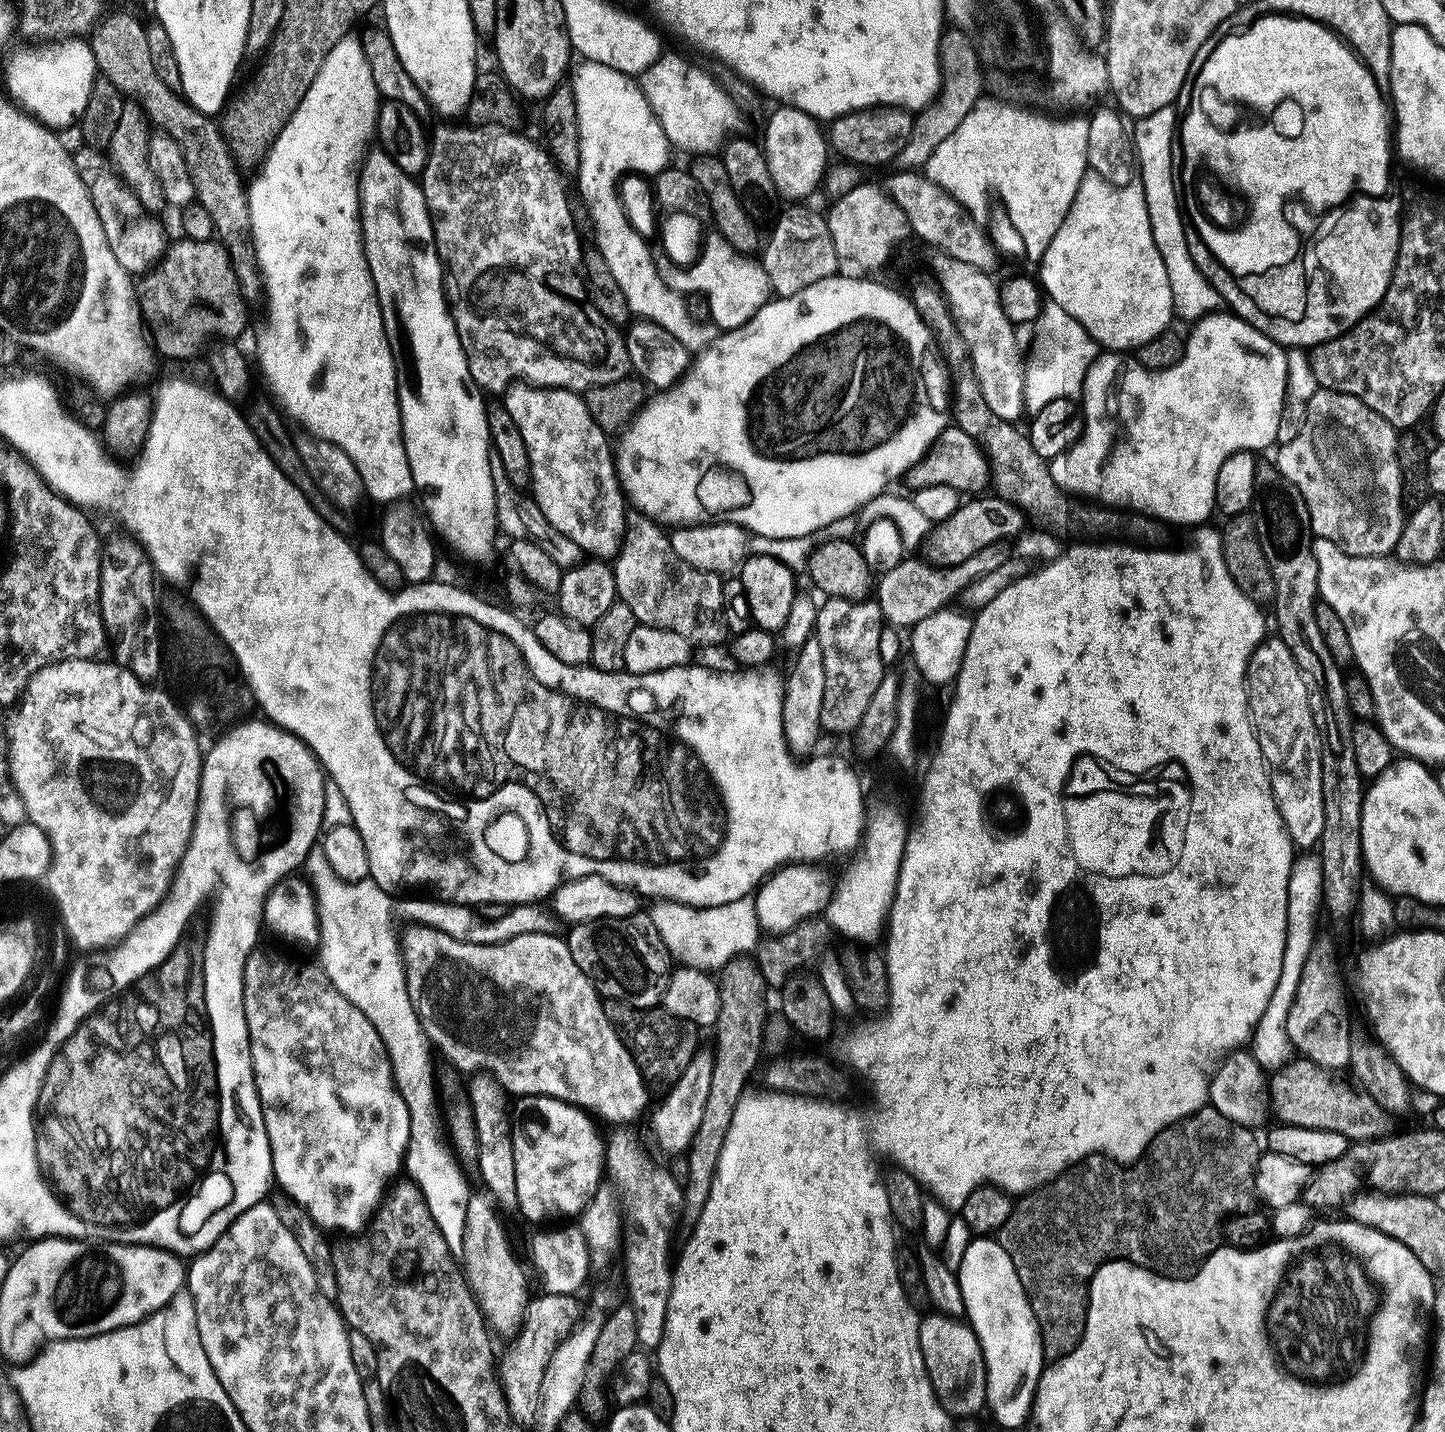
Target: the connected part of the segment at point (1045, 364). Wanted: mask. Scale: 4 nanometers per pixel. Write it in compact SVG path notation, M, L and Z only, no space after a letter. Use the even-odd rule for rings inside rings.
M1048 306L1041 311L1036 326L1044 338L1044 346L1038 360L1029 362L1024 372L1024 411L1035 414L1042 406L1050 406L1055 400L1076 398L1084 391L1084 379L1090 366L1096 361L1098 345L1094 337L1066 310Z

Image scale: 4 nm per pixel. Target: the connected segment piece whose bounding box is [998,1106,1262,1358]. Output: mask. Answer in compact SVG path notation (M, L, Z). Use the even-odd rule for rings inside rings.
M1205 1106L1192 1113L1191 1116L1184 1116L1181 1120L1175 1120L1173 1124L1167 1124L1167 1126L1165 1126L1165 1128L1162 1129L1161 1132L1149 1142L1148 1147L1143 1149L1140 1155L1135 1157L1135 1159L1129 1163L1132 1164L1129 1166L1129 1168L1119 1168L1120 1164L1117 1163L1117 1161L1109 1160L1107 1156L1093 1154L1089 1156L1087 1160L1080 1160L1077 1162L1077 1164L1072 1164L1069 1166L1066 1171L1053 1175L1052 1179L1049 1180L1048 1183L1043 1184L1043 1186L1040 1188L1032 1189L1032 1191L1027 1194L1021 1195L1019 1199L1013 1203L1010 1218L1006 1218L1006 1222L1001 1226L998 1233L998 1239L1000 1241L1000 1245L1002 1246L1002 1250L1006 1250L1006 1254L1010 1254L1010 1262L1014 1262L1014 1270L1018 1270L1018 1278L1022 1282L1024 1293L1028 1296L1028 1301L1034 1310L1037 1322L1040 1323L1040 1336L1044 1340L1045 1357L1059 1358L1061 1356L1067 1356L1068 1353L1072 1352L1077 1346L1080 1345L1080 1340L1084 1336L1084 1323L1088 1317L1088 1284L1094 1278L1096 1271L1098 1271L1106 1262L1110 1262L1111 1260L1125 1260L1131 1264L1137 1264L1139 1268L1148 1268L1151 1270L1151 1272L1155 1272L1158 1276L1183 1278L1186 1276L1191 1276L1192 1273L1195 1272L1196 1269L1199 1268L1200 1265L1203 1264L1204 1261L1207 1260L1217 1248L1221 1247L1222 1241L1226 1236L1226 1225L1229 1223L1229 1221L1231 1221L1233 1218L1239 1218L1242 1215L1248 1214L1249 1212L1253 1211L1258 1204L1258 1197L1256 1194L1256 1164L1260 1161L1262 1148L1260 1149L1259 1146L1256 1145L1256 1134L1257 1133L1253 1131L1253 1129L1243 1128L1238 1122L1230 1122L1230 1118L1223 1116L1217 1108Z

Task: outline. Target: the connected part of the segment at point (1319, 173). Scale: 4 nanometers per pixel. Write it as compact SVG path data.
M1269 14L1258 22L1251 24L1245 32L1231 34L1208 56L1204 65L1199 65L1194 76L1194 84L1200 89L1188 108L1188 113L1182 116L1182 123L1178 128L1178 146L1182 154L1188 160L1188 205L1190 206L1190 218L1194 232L1200 235L1200 240L1209 248L1211 255L1217 255L1224 260L1228 266L1238 264L1238 260L1244 260L1250 264L1250 268L1268 268L1272 260L1280 264L1280 260L1288 260L1292 252L1288 247L1294 243L1291 225L1287 224L1287 215L1293 212L1284 209L1284 196L1292 192L1300 195L1313 197L1314 209L1320 207L1321 201L1316 199L1319 192L1329 188L1326 199L1330 202L1342 202L1342 198L1350 195L1352 190L1365 189L1370 192L1379 191L1384 188L1384 183L1390 179L1388 173L1388 148L1390 152L1390 112L1384 109L1385 97L1380 95L1376 83L1368 69L1360 61L1360 57L1332 31L1324 25L1316 23L1315 20L1305 20L1287 14Z

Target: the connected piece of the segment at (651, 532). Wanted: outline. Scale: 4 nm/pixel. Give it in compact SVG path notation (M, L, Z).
M632 510L627 513L624 539L620 541L620 551L614 557L614 571L619 603L634 610L637 624L674 630L674 634L682 634L682 638L686 638L693 646L723 645L729 639L730 633L724 621L724 586L721 577L714 572L699 572L694 566L682 562L682 558L674 554L669 533L642 512Z

